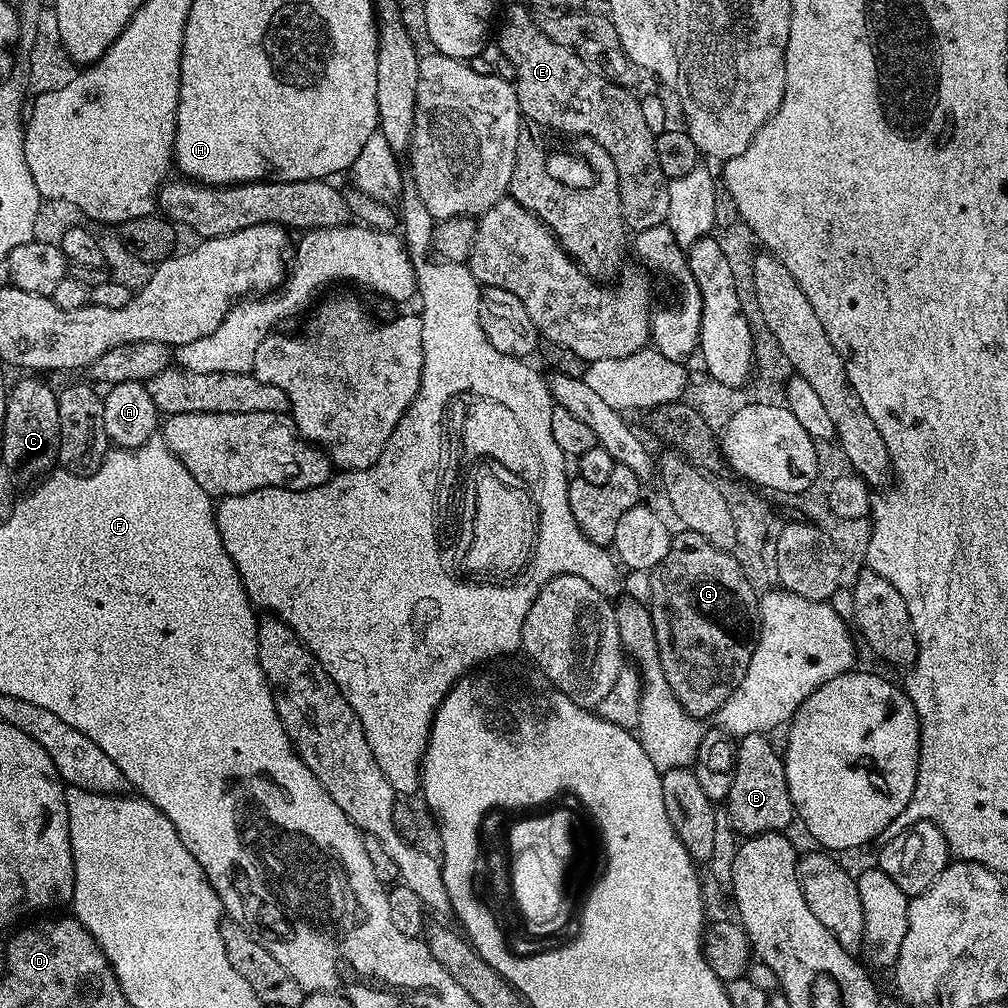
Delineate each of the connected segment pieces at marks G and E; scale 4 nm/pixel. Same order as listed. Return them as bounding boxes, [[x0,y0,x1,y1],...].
[[648,531,760,718],[498,3,670,233]]

